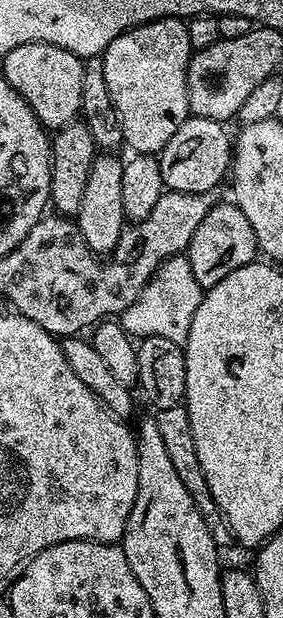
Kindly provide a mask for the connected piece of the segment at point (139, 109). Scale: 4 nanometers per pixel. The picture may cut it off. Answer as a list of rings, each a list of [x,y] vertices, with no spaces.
[[[176,16],[159,18],[140,24],[137,28],[129,28],[119,34],[115,42],[106,46],[101,65],[107,78],[107,90],[121,123],[121,139],[126,145],[129,143],[133,147],[134,153],[160,154],[167,142],[171,142],[171,134],[175,134],[175,130],[179,130],[179,126],[183,126],[183,122],[189,119],[191,113],[187,70],[194,51],[191,42],[187,42],[186,21]]]

